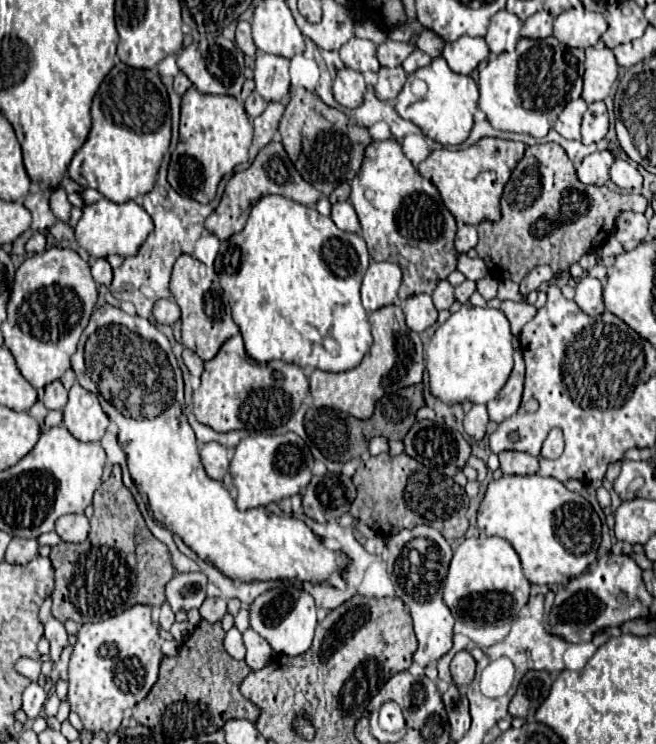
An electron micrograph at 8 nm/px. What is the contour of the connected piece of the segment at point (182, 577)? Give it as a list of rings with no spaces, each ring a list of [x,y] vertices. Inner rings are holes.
[[[203,572],[193,574],[179,574],[167,584],[167,602],[171,604],[173,612],[199,608],[205,600],[205,586],[207,576]]]

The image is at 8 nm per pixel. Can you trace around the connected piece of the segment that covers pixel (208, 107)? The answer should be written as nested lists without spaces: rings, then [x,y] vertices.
[[[191,86],[181,100],[179,150],[175,150],[175,160],[169,162],[169,184],[181,196],[209,204],[215,198],[219,180],[233,172],[237,164],[247,162],[251,138],[253,126],[237,98],[201,94]]]

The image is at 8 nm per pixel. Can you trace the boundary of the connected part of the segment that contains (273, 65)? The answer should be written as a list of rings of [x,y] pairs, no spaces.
[[[259,52],[255,58],[255,90],[265,102],[285,102],[289,96],[289,60]]]

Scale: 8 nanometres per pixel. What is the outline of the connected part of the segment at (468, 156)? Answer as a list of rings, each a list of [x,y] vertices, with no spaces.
[[[481,138],[477,144],[465,148],[465,150],[443,147],[429,154],[417,170],[423,178],[431,180],[441,198],[443,204],[451,210],[457,222],[473,224],[477,226],[483,220],[499,220],[499,200],[503,194],[503,188],[517,166],[517,162],[523,158],[525,144],[523,142],[511,142],[511,140],[497,140],[497,138]]]

